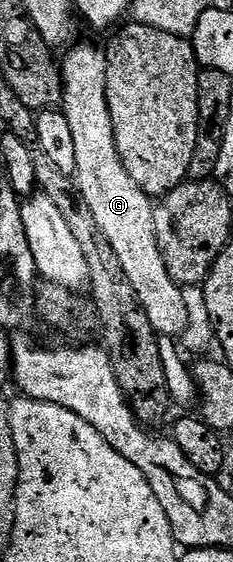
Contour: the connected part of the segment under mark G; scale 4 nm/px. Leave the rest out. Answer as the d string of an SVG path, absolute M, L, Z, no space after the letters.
M74 45L61 57L61 111L65 119L69 119L77 155L73 174L75 186L85 203L89 203L89 211L93 211L93 219L97 221L101 235L109 239L109 247L113 247L113 255L117 255L117 263L121 263L121 271L125 273L129 287L133 287L139 306L145 311L156 334L179 339L186 327L182 288L169 275L165 259L157 247L152 198L125 171L117 151L107 102L107 53L95 45Z

